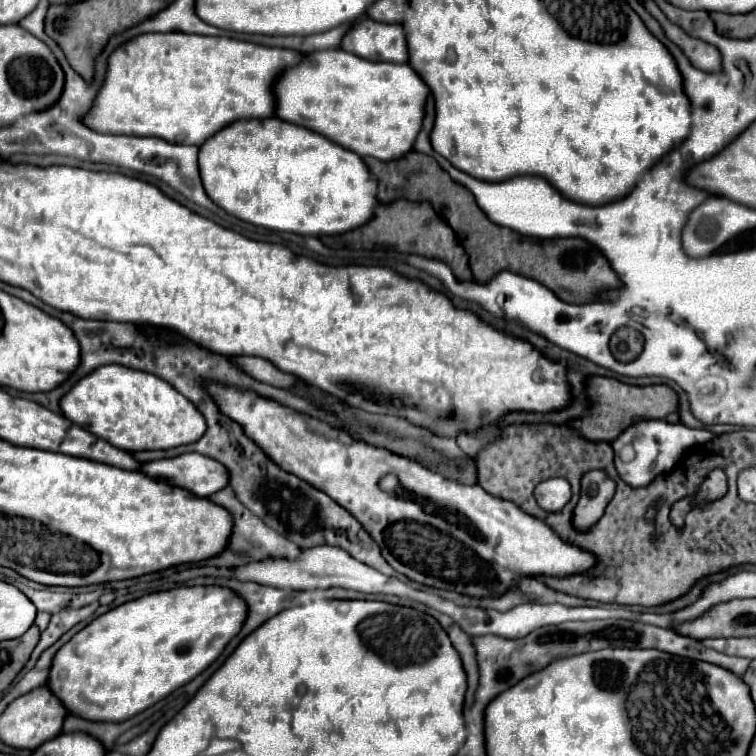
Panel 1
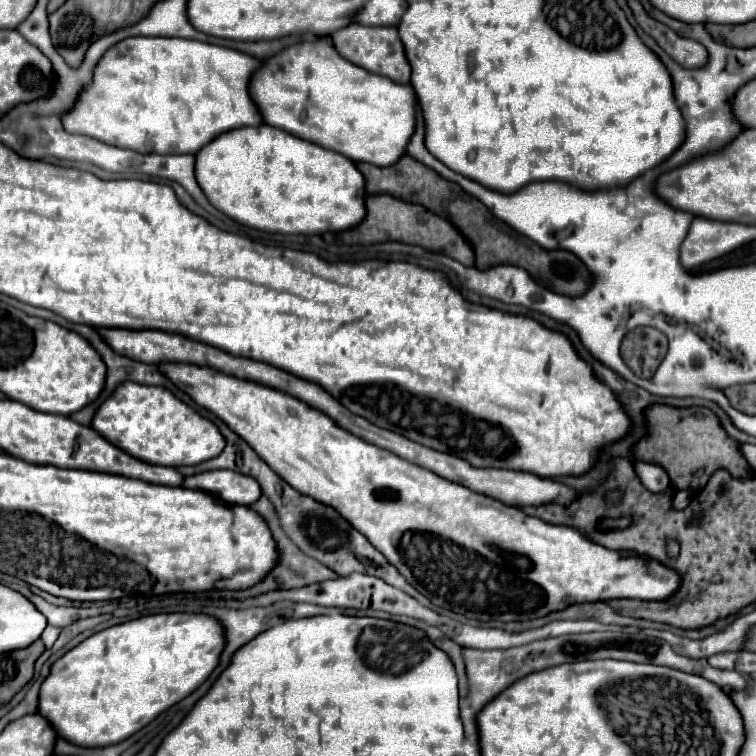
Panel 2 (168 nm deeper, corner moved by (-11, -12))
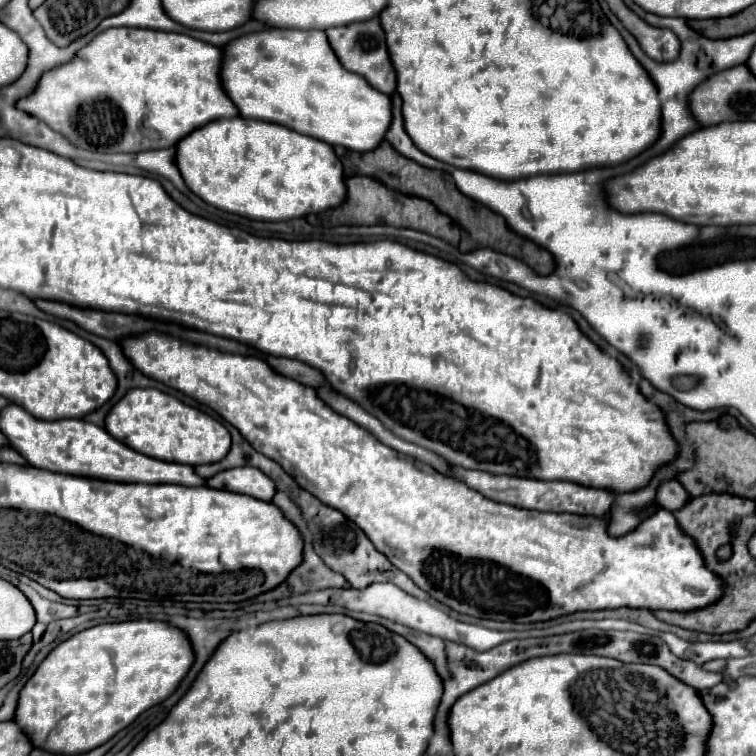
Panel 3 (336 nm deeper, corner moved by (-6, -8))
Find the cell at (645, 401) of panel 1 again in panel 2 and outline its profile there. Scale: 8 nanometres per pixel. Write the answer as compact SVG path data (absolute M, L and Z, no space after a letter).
M651 404L645 408L647 436L631 448L635 460L659 464L667 470L673 488L703 488L717 468L725 468L733 478L751 476L751 468L739 452L739 444L731 440L719 426L717 416L707 408L675 408L667 404Z

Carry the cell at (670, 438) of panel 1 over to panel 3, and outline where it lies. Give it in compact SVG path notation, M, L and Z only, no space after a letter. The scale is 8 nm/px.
M676 480L664 482L658 490L658 504L670 512L676 512L678 508L682 508L682 504L686 504L688 498L690 498L688 492Z

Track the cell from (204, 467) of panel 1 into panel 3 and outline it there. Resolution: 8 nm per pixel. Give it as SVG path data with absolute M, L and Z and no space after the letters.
M252 466L230 468L224 472L218 472L210 480L206 480L206 486L246 494L246 496L266 500L266 502L270 502L276 492L274 482L264 472L260 472L258 468L252 468Z

